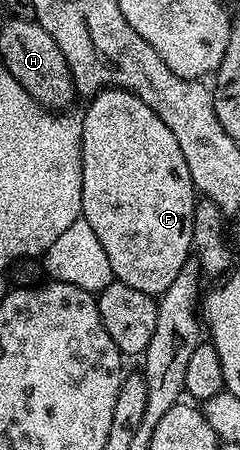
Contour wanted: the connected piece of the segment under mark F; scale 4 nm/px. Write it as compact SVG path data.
M109 88L100 91L91 99L88 111L82 114L82 217L94 228L94 233L98 235L98 241L102 243L102 249L106 251L106 256L110 260L113 279L122 284L130 284L130 288L138 288L138 292L146 292L153 296L159 296L174 284L174 279L178 277L178 272L190 261L193 253L192 233L194 232L194 212L198 201L198 191L192 183L190 168L186 168L186 156L182 156L182 148L178 148L178 140L174 140L174 132L158 120L154 108L146 105L138 95L132 94L128 90L118 90Z

